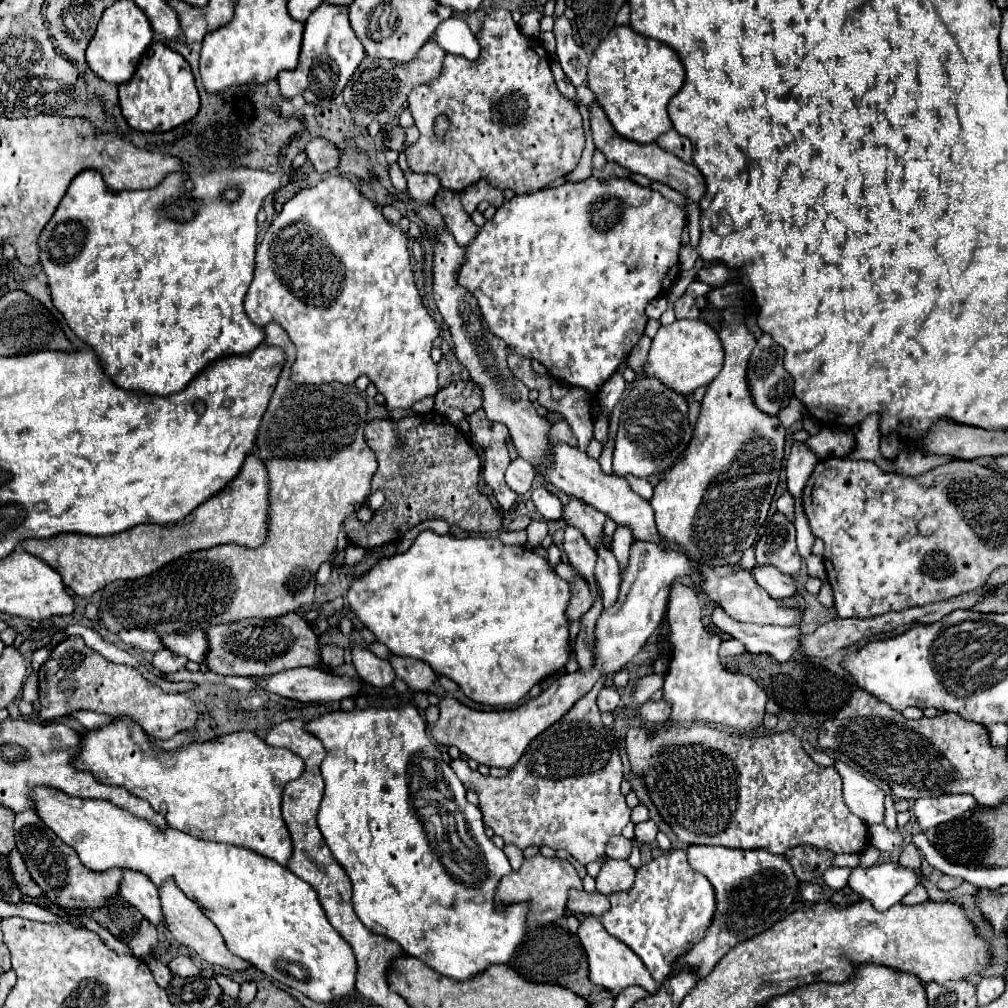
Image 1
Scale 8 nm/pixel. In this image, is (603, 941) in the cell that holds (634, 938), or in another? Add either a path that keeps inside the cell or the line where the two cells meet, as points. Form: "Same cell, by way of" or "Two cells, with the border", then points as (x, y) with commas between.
Two cells, with the border (600, 917), (601, 924), (605, 927), (605, 930), (611, 936), (621, 940), (623, 944), (629, 946), (645, 963), (647, 970), (651, 974)

